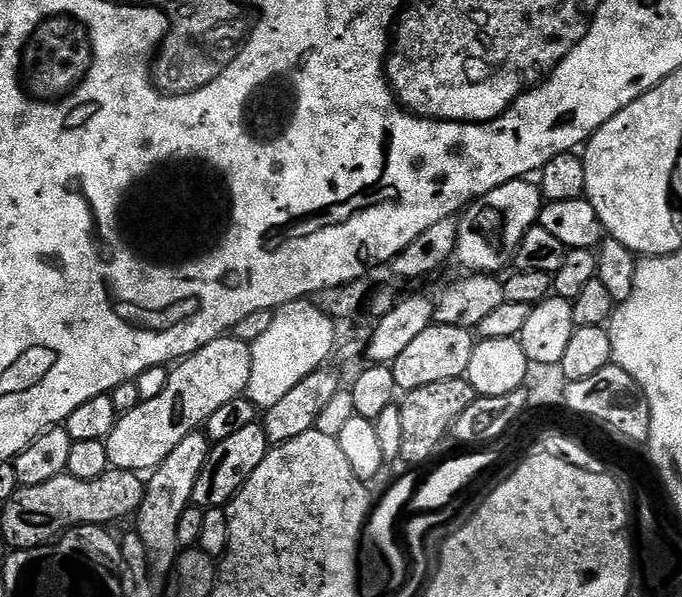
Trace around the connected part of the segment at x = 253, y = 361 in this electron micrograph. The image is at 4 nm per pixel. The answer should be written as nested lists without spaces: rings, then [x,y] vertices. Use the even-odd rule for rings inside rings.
[[[305,298],[283,304],[272,312],[270,327],[252,345],[250,358],[250,382],[247,397],[257,410],[267,410],[319,368],[325,367],[337,347],[337,321],[327,316],[319,303]]]

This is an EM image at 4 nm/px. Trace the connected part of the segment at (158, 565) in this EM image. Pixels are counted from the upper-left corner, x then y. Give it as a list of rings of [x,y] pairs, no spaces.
[[[200,430],[191,432],[186,434],[186,438],[182,438],[182,442],[178,442],[178,446],[174,446],[174,450],[170,450],[167,458],[147,477],[140,510],[134,516],[134,532],[142,538],[142,546],[146,546],[148,567],[157,577],[164,576],[167,572],[169,575],[178,563],[178,553],[181,551],[178,518],[182,518],[184,511],[192,504],[194,486],[210,453],[212,444],[207,435]]]

